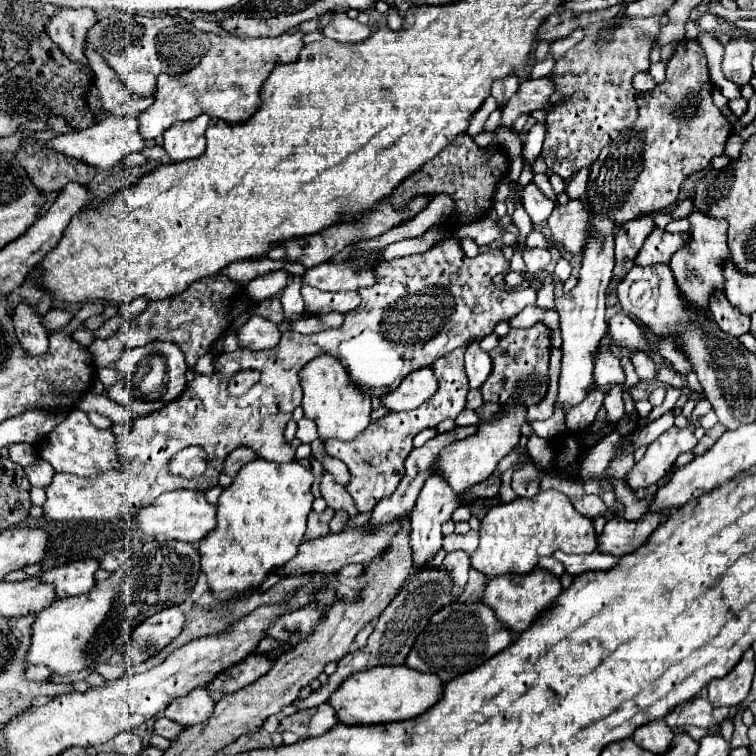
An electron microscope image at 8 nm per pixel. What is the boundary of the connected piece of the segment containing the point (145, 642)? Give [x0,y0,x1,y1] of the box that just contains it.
[123,607,185,665]

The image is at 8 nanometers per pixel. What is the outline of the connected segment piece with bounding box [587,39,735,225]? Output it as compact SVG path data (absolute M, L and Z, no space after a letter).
M683 39L667 63L667 79L653 91L637 95L639 119L635 125L611 141L591 165L587 183L587 205L591 213L609 217L615 225L623 225L625 221L643 217L645 213L655 215L677 201L679 185L685 177L705 169L711 163L711 157L723 155L725 143L733 133L735 123L713 105L711 89L713 83L709 79L707 59L701 45L695 39Z

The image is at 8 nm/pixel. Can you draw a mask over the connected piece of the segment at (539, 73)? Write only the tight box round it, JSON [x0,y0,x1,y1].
[527,55,553,79]

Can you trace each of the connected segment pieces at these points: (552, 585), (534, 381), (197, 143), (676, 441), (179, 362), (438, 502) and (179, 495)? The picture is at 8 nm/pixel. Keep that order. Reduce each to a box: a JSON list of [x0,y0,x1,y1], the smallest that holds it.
[[481,569,563,635],[483,323,549,405],[163,115,209,161],[627,425,697,489],[107,341,187,415],[411,473,467,569],[131,491,215,541]]

